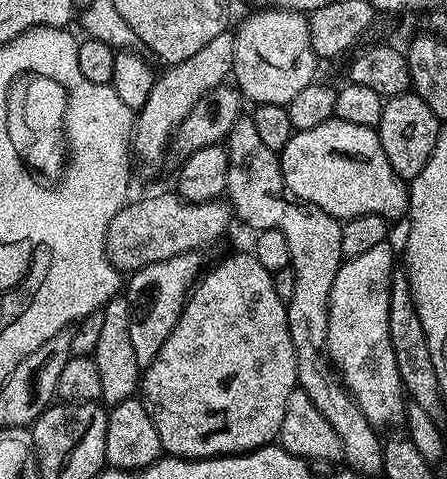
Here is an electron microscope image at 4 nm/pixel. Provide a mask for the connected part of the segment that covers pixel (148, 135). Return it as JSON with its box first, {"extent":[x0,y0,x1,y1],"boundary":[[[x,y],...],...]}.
{"extent":[133,33,234,167],"boundary":[[[224,33],[213,37],[193,57],[180,63],[170,64],[167,72],[160,74],[153,85],[153,93],[149,93],[149,101],[137,113],[135,130],[133,132],[133,155],[147,167],[155,167],[163,159],[163,154],[169,151],[173,136],[178,131],[181,121],[189,117],[189,109],[205,97],[214,87],[222,84],[231,75],[233,65],[234,38]]]}

